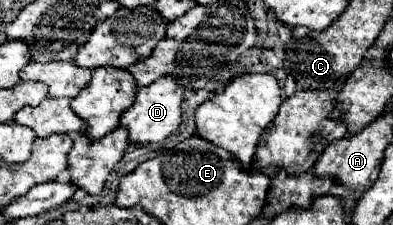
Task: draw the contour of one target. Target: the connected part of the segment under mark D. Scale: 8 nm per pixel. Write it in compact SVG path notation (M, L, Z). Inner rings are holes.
M161 76L153 84L139 88L133 106L121 116L121 124L129 128L129 140L137 144L147 144L163 142L167 136L171 136L181 124L181 102L185 92L187 88L179 84L175 76Z

